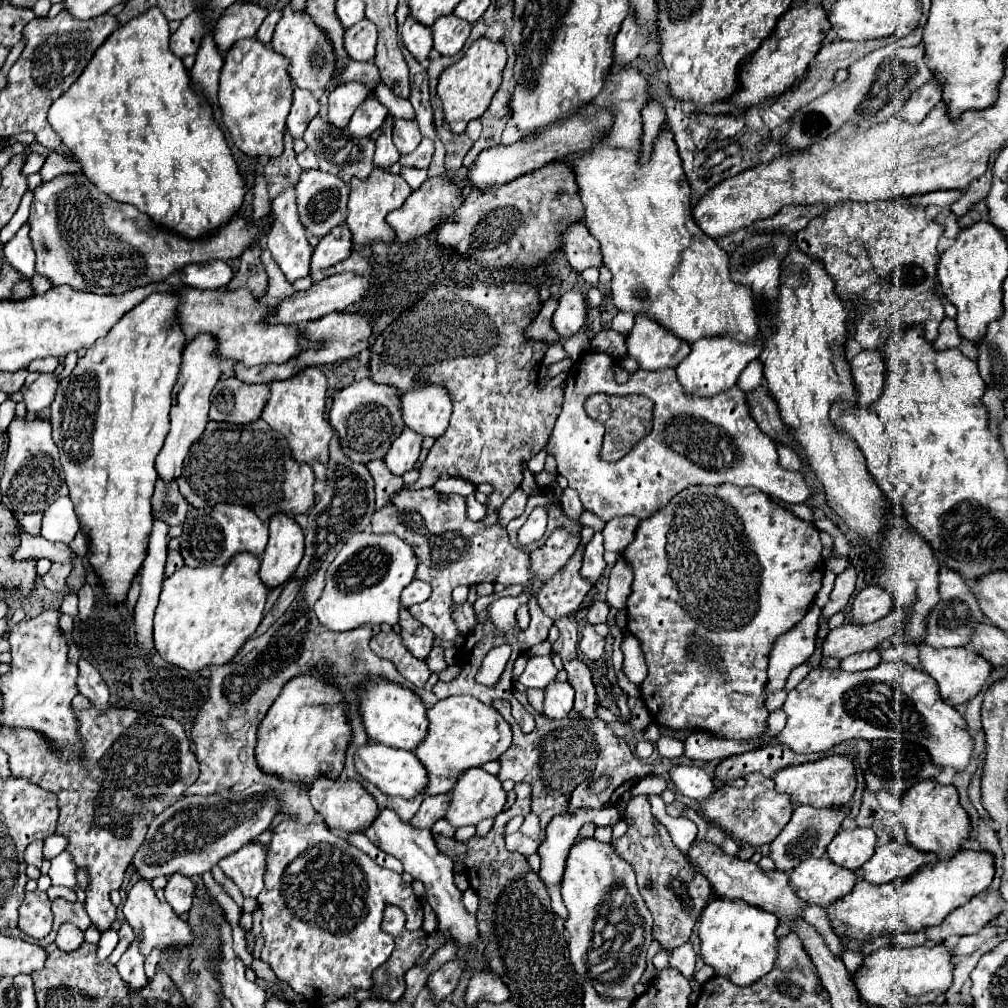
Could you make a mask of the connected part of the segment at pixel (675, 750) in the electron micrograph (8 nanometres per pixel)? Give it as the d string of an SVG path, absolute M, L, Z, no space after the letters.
M669 736L659 738L657 748L659 754L667 756L667 758L679 758L679 756L683 756L683 742L675 740L675 738L669 738Z

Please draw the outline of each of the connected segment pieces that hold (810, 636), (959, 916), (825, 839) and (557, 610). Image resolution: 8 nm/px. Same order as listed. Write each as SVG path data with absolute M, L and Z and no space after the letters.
M813 604L799 624L795 624L789 632L781 634L777 642L773 642L773 648L769 652L769 680L765 686L767 694L781 690L791 670L813 654L819 616L821 608Z
M983 890L981 894L973 896L967 904L953 910L943 920L943 924L925 930L925 934L929 936L929 942L939 944L941 940L945 940L949 936L977 934L1003 912L999 900L1001 900L999 890Z
M809 804L797 806L789 824L781 830L781 834L771 842L771 858L777 864L777 870L791 872L803 858L821 858L839 832L839 826L845 816L849 816L849 806L829 806L829 808L813 808Z
M579 544L575 554L567 560L567 564L561 570L557 570L547 582L543 582L537 590L537 604L553 622L577 610L583 598L593 588L593 584L579 572L583 552L585 546Z

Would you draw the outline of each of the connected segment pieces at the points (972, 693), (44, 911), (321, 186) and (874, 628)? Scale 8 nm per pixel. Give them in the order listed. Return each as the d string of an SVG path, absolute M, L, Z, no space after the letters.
M919 646L919 658L921 658L925 672L935 678L941 698L951 706L961 706L961 704L969 702L971 698L975 698L991 674L991 664L987 660L983 660L971 648L937 650L933 646Z
M33 890L25 894L23 904L19 906L19 922L17 928L31 936L31 938L45 938L51 932L53 914L51 914L51 900L45 892Z
M307 170L301 174L295 190L297 190L297 206L299 206L301 224L309 232L313 232L315 238L323 238L331 228L345 222L349 186L345 182L341 182L341 178L337 178L333 174L325 174L321 170Z
M891 612L885 618L877 620L875 624L859 626L859 624L843 624L829 632L823 644L823 656L843 660L851 654L873 650L883 640L891 638L897 630L897 624L901 622L901 614Z

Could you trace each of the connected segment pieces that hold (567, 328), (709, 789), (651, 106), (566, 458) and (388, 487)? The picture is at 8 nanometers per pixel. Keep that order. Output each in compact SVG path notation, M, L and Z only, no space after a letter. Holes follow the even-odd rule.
M579 290L565 292L559 298L559 306L553 314L553 326L561 338L569 338L577 334L587 318L587 302Z
M675 766L669 772L669 778L673 780L675 788L691 800L705 802L717 792L715 780L709 778L705 774L705 770L701 770L697 766Z
M653 100L645 106L643 110L643 156L647 158L651 148L653 148L653 138L655 134L659 134L659 128L663 126L663 122L667 120L665 108L661 102Z
M595 350L583 354L575 362L567 376L563 412L555 422L547 444L547 454L557 460L557 472L579 492L585 510L593 512L603 522L621 516L637 516L639 520L645 520L665 508L675 494L687 486L699 484L729 482L735 486L753 486L771 498L789 504L801 504L811 496L801 472L779 466L775 444L749 416L749 406L741 388L733 386L715 396L685 394L675 368L655 372L637 370L625 384L617 384L613 380L615 366L617 362L613 356ZM597 392L620 396L637 394L647 396L653 402L651 434L619 462L603 462L599 458L605 428L583 410L583 402Z
M383 460L367 462L367 468L375 480L375 494L377 494L377 508L385 506L393 494L403 490L403 478L395 476Z

